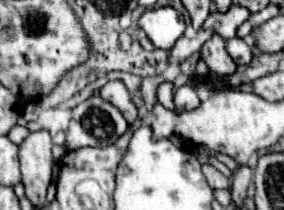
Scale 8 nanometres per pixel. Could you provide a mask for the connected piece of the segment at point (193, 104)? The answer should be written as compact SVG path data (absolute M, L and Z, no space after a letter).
M181 86L175 92L175 106L177 110L195 110L201 104L193 86Z

